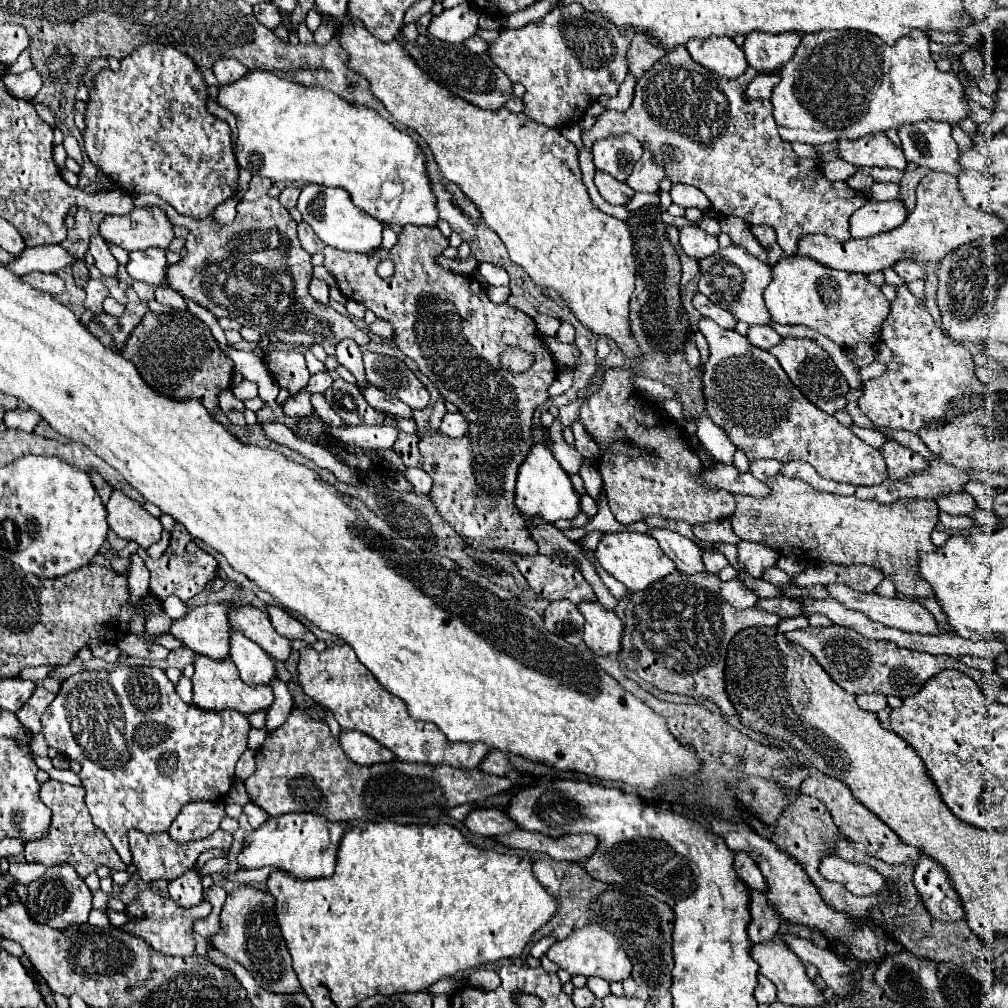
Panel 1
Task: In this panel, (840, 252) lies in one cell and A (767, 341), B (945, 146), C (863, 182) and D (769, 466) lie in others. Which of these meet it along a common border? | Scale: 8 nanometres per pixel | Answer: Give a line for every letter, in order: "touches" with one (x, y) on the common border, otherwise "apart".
A: apart
B: touches (945, 172)
C: apart
D: apart

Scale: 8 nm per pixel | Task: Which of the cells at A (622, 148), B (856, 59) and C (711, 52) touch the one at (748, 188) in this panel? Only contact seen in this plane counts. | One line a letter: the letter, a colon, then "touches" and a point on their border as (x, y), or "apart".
A: touches (618, 136)
B: touches (776, 123)
C: touches (711, 69)

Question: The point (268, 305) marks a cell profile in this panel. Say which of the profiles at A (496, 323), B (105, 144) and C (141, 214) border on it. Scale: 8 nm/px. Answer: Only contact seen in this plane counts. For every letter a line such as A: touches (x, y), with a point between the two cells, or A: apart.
A: touches (300, 242)
B: touches (172, 206)
C: touches (161, 210)

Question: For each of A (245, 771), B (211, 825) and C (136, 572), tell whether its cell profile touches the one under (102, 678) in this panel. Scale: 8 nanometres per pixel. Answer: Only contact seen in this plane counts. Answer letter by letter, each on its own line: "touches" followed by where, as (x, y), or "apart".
A: touches (237, 761)
B: touches (189, 803)
C: apart

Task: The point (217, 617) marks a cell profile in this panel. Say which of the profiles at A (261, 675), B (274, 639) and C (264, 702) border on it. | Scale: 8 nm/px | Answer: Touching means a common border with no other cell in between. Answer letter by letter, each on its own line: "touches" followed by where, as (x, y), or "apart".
A: touches (229, 643)
B: touches (229, 618)
C: touches (212, 658)

